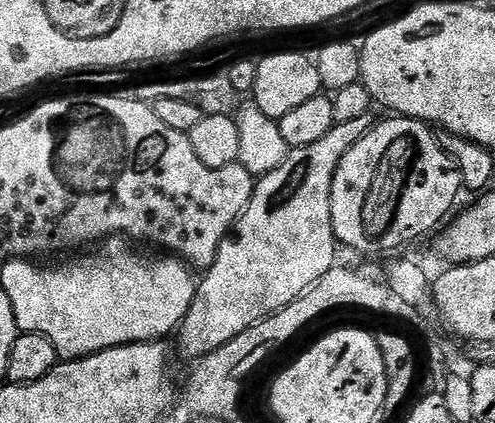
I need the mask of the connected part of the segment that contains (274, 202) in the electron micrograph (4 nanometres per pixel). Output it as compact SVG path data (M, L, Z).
M370 114L360 116L356 120L335 122L332 132L327 132L316 144L308 144L308 148L296 148L287 154L284 164L272 172L261 175L254 183L252 200L248 200L248 208L239 216L234 229L226 235L216 252L216 260L210 269L201 275L197 283L192 308L184 316L181 326L176 331L178 346L186 358L201 360L206 355L216 352L228 340L240 336L257 322L283 310L292 304L311 286L315 286L328 271L336 265L334 246L336 239L332 228L332 180L340 160L370 131L372 118Z

